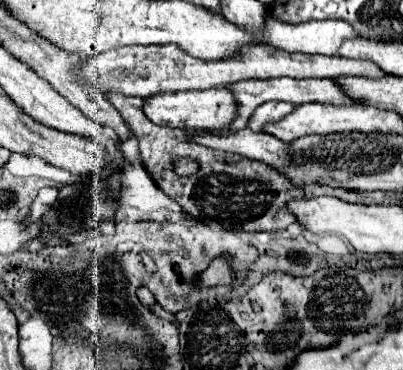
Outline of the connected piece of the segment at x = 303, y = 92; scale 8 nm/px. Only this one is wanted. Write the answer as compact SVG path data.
M273 78L273 80L241 80L231 84L229 88L233 88L235 100L239 102L238 115L230 128L233 131L241 130L247 126L253 110L269 100L283 100L295 106L301 104L311 104L311 102L319 102L319 104L355 104L355 106L365 106L361 102L349 100L349 96L345 96L345 92L341 92L341 88L337 88L335 80L319 80L319 78L307 78L307 80L295 80L295 78Z

